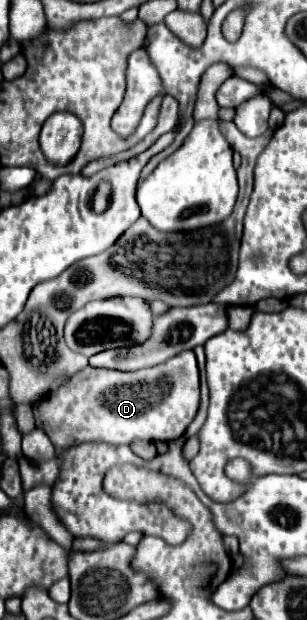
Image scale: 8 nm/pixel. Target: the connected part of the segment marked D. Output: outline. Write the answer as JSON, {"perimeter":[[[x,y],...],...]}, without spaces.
{"perimeter":[[[192,350],[136,372],[92,368],[74,374],[60,392],[34,404],[36,426],[42,428],[56,452],[82,442],[130,446],[134,440],[170,442],[180,438],[196,416],[200,404],[200,378]]]}

